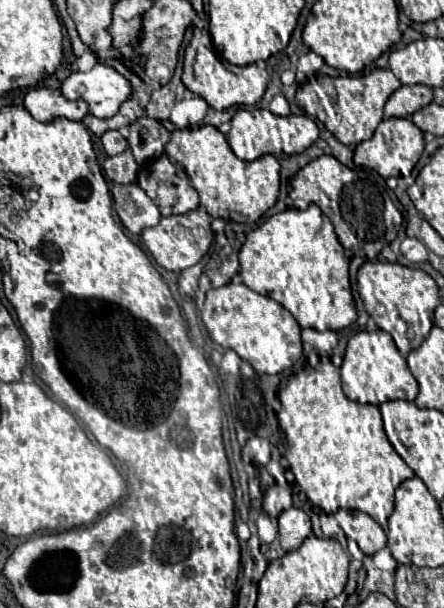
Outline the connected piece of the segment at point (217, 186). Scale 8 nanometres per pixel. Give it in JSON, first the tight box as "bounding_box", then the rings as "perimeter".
{"bounding_box":[165,125,281,223],"perimeter":[[[211,125],[173,131],[169,143],[165,145],[165,153],[173,163],[183,165],[191,185],[201,197],[201,205],[213,219],[219,217],[235,223],[255,223],[277,201],[281,169],[279,161],[273,155],[263,155],[251,163],[237,159],[225,135]]]}

